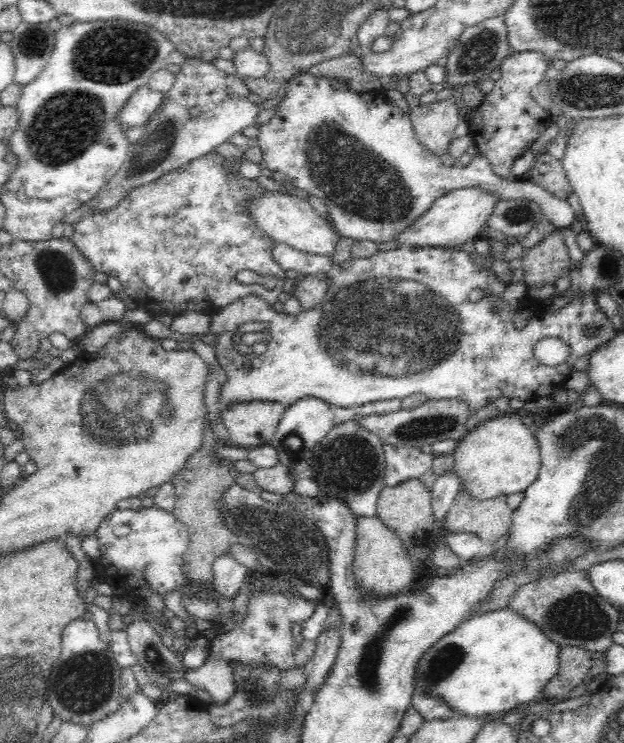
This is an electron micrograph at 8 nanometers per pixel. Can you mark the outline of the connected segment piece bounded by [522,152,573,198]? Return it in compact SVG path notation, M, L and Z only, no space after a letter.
M549 152L536 155L532 166L524 173L522 179L543 186L556 198L567 198L573 192L563 163Z

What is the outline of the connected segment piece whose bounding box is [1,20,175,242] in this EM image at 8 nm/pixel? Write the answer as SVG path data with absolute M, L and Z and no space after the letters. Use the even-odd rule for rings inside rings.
M74 20L61 27L55 32L56 42L48 64L34 80L23 85L17 105L20 126L9 138L9 147L19 165L2 189L1 201L7 210L3 229L13 238L28 242L52 238L52 228L91 200L122 168L131 142L119 122L120 110L134 90L146 85L154 73L167 66L167 59L175 50L173 43L151 26Z

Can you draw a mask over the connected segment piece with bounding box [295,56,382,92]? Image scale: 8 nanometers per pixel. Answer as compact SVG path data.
M340 56L340 58L332 58L332 60L325 60L298 70L295 74L301 75L308 73L316 78L336 79L340 83L348 82L349 88L353 91L366 92L381 89L380 79L370 73L364 71L360 57L356 56Z

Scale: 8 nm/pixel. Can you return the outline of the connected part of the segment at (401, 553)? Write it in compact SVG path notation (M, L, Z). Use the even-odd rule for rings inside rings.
M357 516L356 546L353 560L353 571L358 578L358 587L366 595L388 597L404 591L415 578L414 563L402 539L378 516L371 518Z

